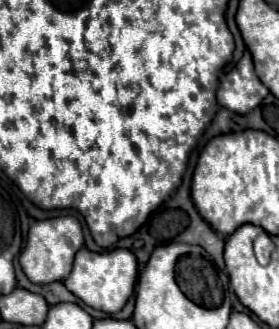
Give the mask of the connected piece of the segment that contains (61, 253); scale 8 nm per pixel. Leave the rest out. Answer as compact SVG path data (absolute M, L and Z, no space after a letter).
M66 215L66 217L56 217L56 219L46 219L46 221L36 221L30 231L28 231L28 241L26 247L20 253L20 267L24 275L38 285L48 285L54 281L64 281L66 275L70 273L74 255L82 249L84 237L82 237L82 227L76 217Z

